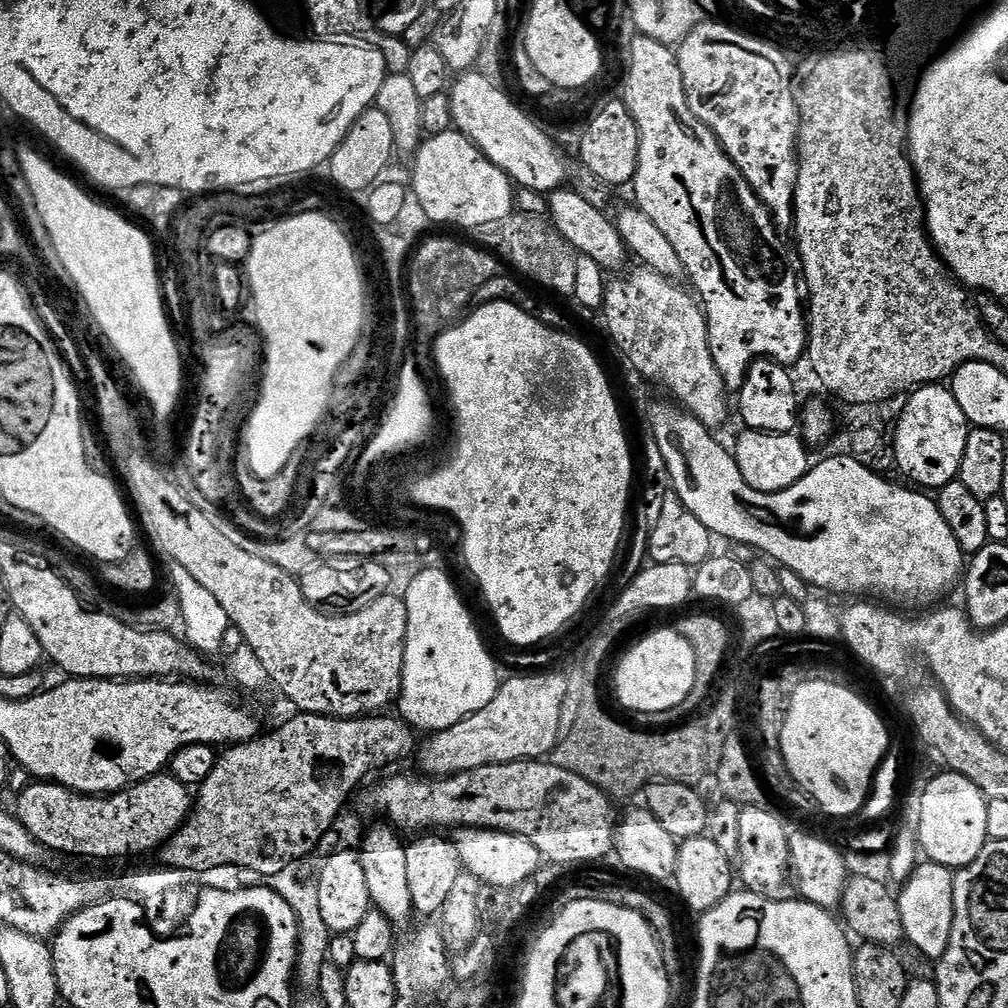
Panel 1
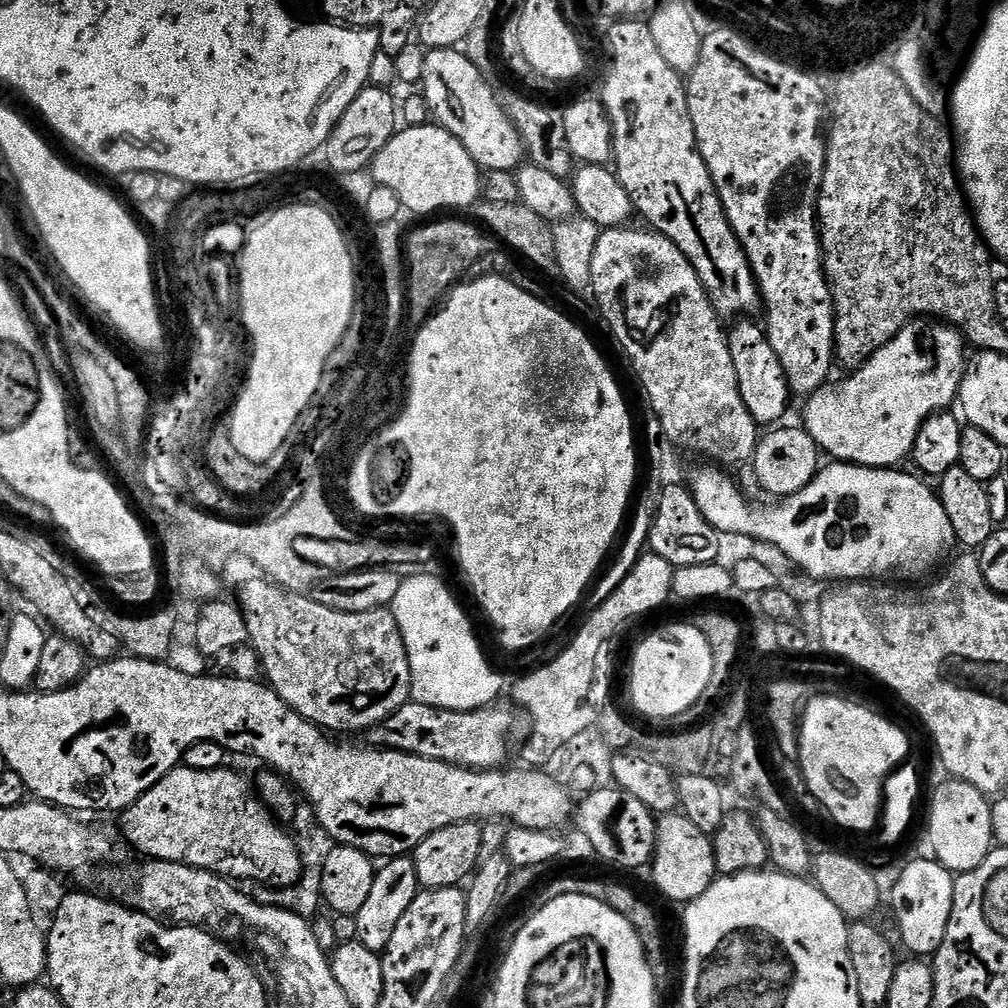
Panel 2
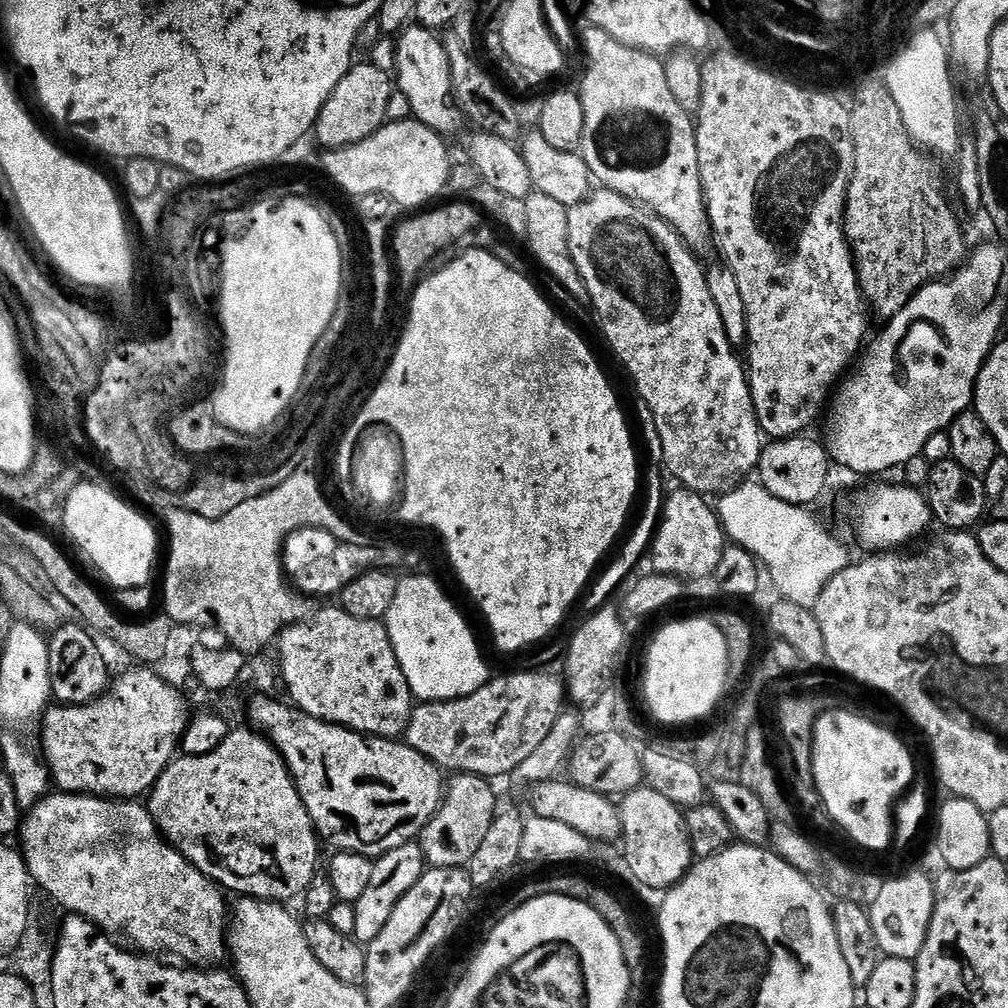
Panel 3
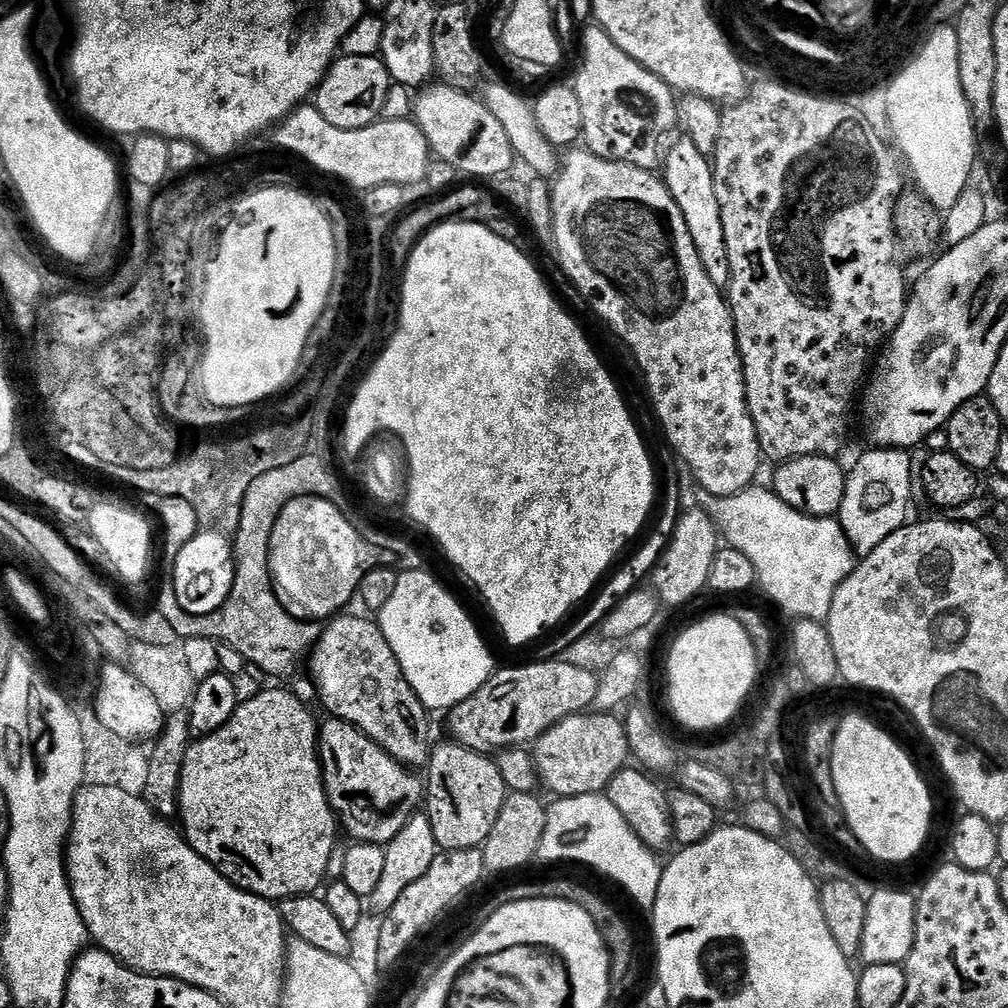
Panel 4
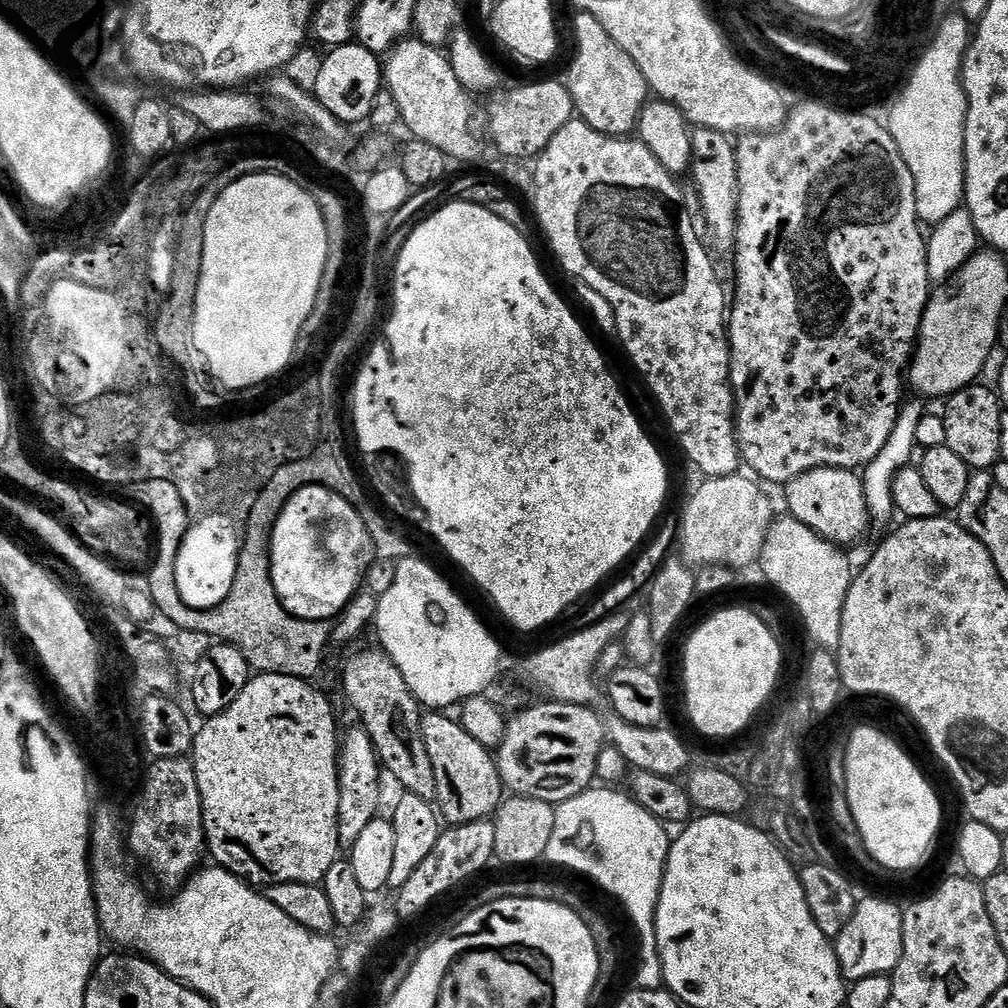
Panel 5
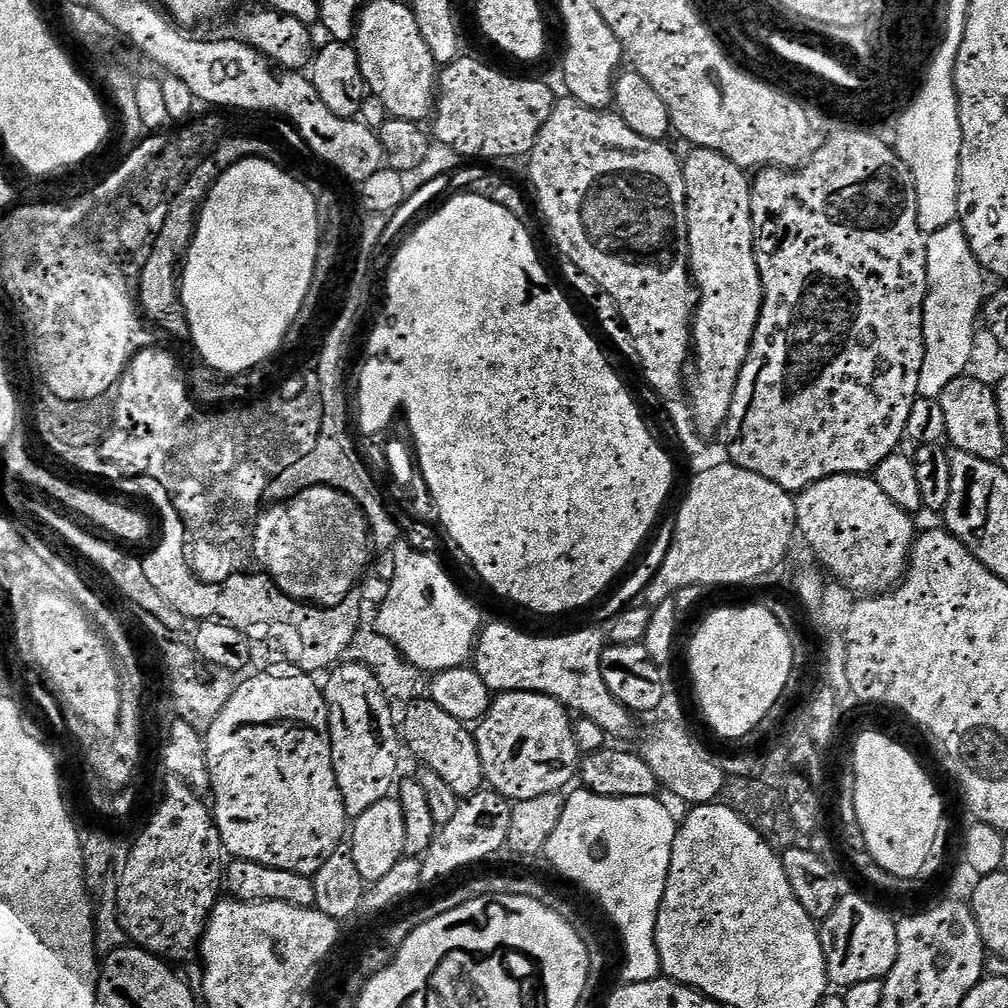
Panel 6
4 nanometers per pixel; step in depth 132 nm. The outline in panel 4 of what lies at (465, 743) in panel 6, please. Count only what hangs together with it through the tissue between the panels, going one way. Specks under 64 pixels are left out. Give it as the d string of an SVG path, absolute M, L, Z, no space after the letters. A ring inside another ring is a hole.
M455 742L440 744L431 749L426 765L426 815L430 826L434 826L434 838L437 849L449 852L450 850L466 850L480 848L494 830L494 822L498 822L498 814L502 810L502 802L506 789L502 782L502 774L498 774L498 766L491 755L475 752L466 746Z

